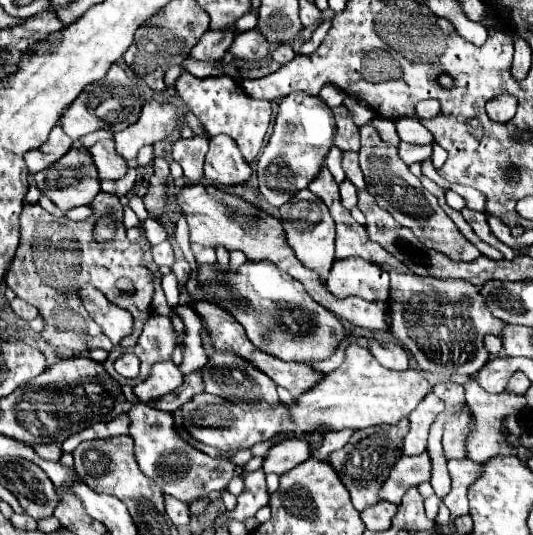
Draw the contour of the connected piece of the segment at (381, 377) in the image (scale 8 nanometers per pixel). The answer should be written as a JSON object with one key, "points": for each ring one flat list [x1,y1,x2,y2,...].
{"points":[[349,345,345,351,345,361,325,375,313,389,291,399,291,403,279,401,269,411,243,411,239,405,229,403,217,395,199,393,181,407,183,427,197,441,211,445,221,451,239,451,251,449,255,443,267,441,277,435,293,433,303,437,313,431,339,431,339,429,367,429,383,423,399,423,409,417,415,405,431,391,429,381,421,371,391,371,375,357,359,347]]}

